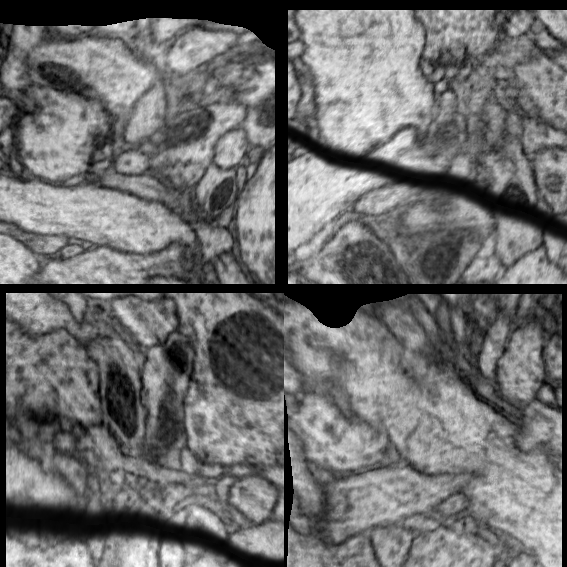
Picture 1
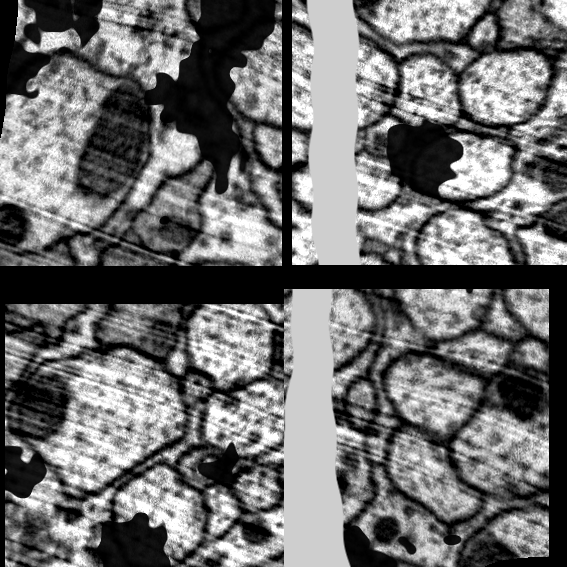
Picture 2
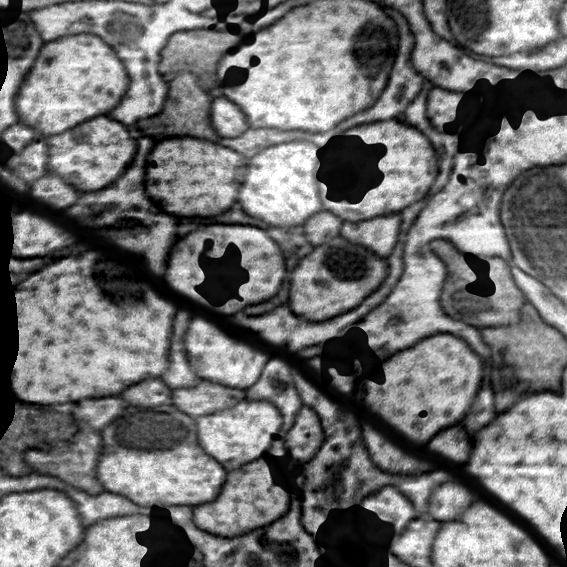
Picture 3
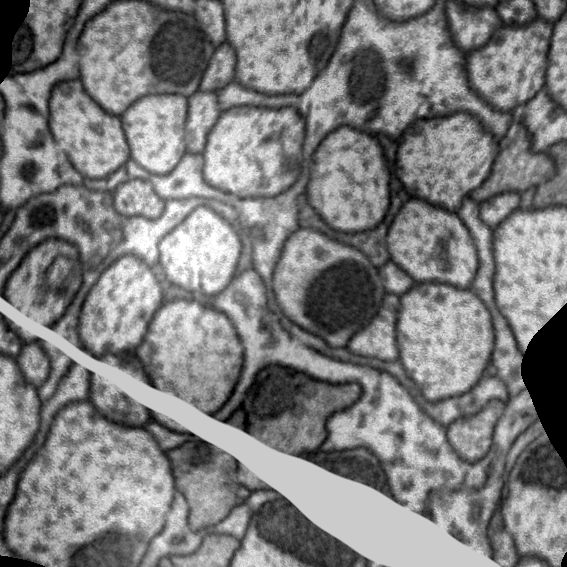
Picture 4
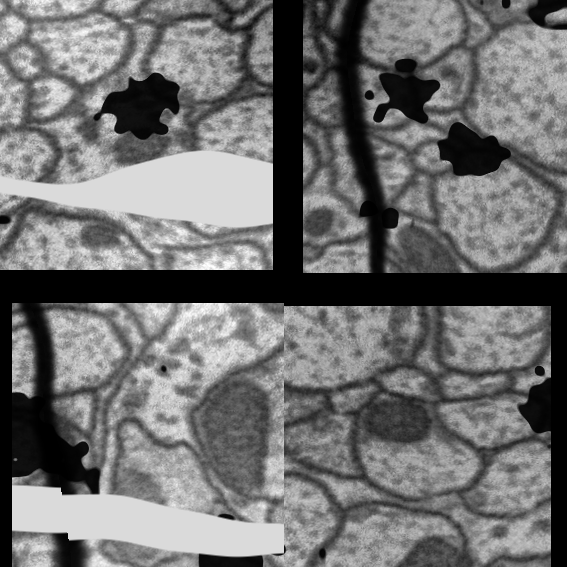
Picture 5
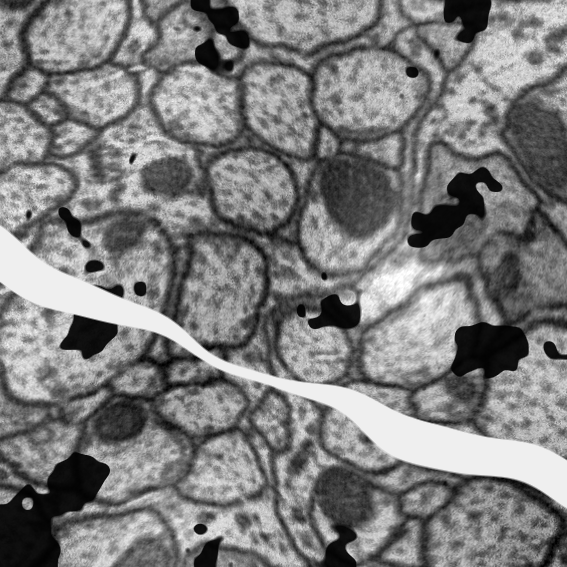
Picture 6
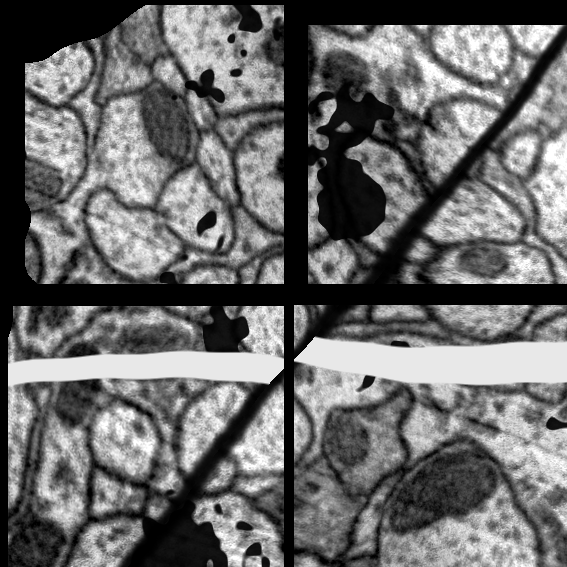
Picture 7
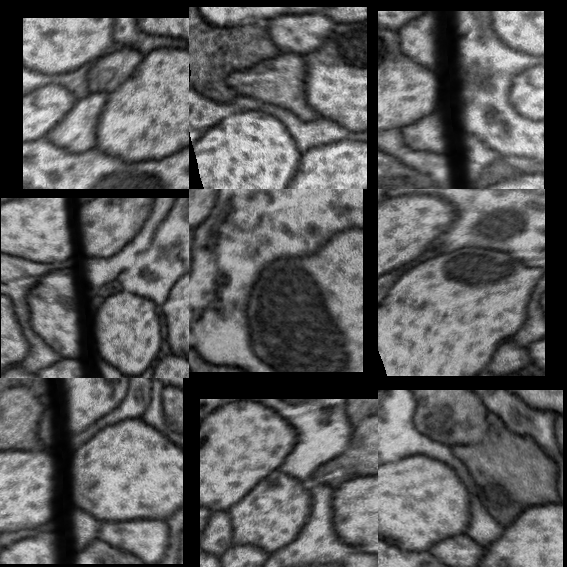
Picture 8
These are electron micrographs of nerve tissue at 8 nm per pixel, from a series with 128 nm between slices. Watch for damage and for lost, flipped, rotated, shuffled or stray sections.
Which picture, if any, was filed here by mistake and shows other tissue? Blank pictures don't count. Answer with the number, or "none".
1

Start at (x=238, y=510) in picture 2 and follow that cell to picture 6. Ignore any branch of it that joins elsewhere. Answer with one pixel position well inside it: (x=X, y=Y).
(x=406, y=551)

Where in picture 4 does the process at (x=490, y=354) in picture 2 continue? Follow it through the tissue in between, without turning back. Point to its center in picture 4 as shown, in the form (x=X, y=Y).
(x=202, y=114)

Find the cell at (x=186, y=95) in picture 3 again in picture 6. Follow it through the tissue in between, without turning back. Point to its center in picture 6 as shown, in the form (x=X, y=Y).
(x=176, y=44)

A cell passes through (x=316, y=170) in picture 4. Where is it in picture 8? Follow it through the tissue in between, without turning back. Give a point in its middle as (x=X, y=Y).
(x=37, y=229)

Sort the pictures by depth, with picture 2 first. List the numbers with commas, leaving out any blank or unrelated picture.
2, 8, 3, 7, 4, 5, 6

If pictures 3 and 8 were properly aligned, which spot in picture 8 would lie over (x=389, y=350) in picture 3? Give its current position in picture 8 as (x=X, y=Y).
(x=177, y=271)

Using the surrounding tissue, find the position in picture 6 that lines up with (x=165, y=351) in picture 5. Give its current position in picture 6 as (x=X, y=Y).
(x=463, y=82)

